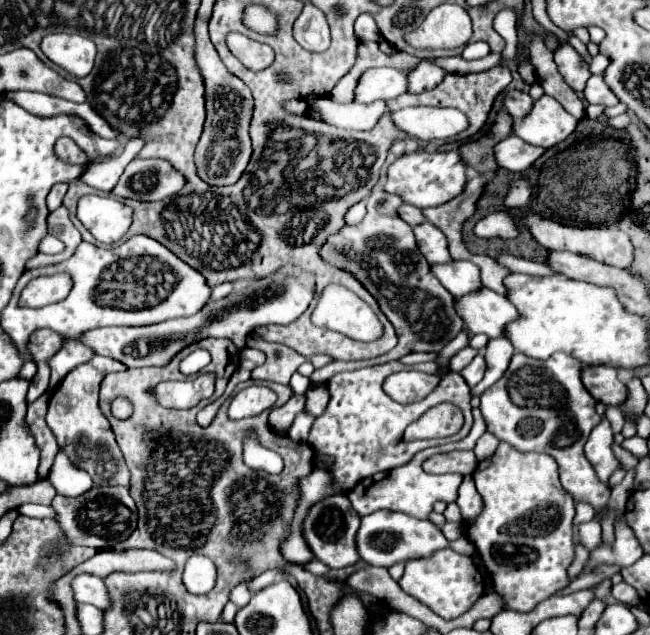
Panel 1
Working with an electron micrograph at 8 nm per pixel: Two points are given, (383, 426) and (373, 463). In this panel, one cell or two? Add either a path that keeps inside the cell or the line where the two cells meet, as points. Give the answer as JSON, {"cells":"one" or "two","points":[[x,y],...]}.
{"cells":"one","points":[[375,442]]}

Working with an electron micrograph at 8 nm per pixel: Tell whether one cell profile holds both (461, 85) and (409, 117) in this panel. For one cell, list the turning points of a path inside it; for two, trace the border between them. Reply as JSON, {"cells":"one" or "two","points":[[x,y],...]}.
{"cells":"two","points":[[389,112],[395,112],[401,110],[402,108],[416,106],[454,107],[458,110],[461,110],[468,117],[469,126],[468,129],[464,132]]}

